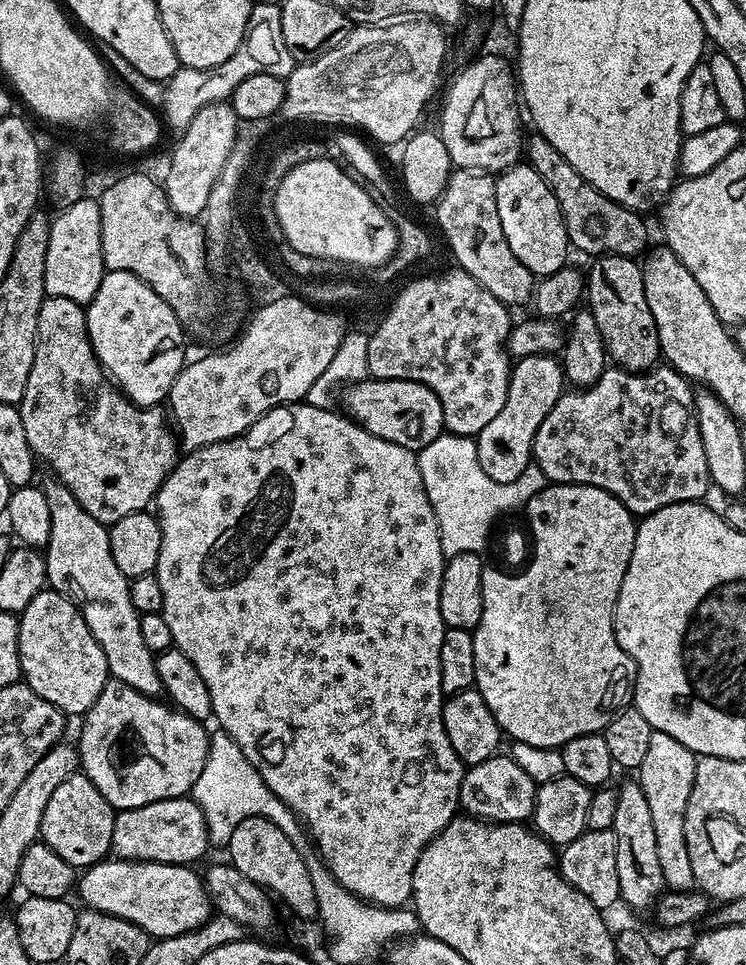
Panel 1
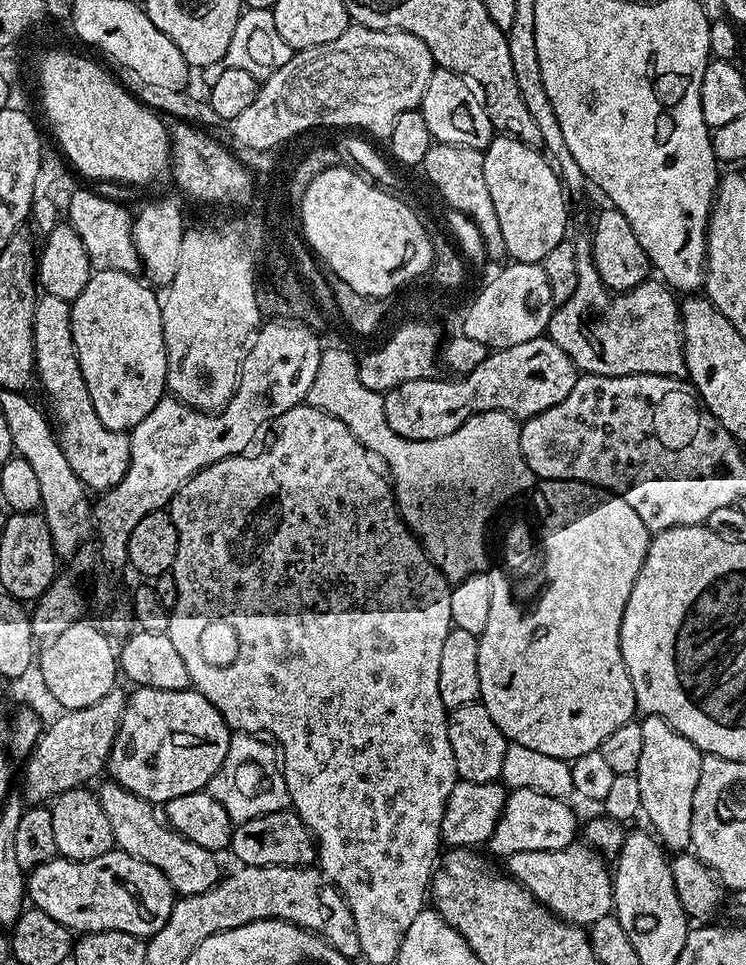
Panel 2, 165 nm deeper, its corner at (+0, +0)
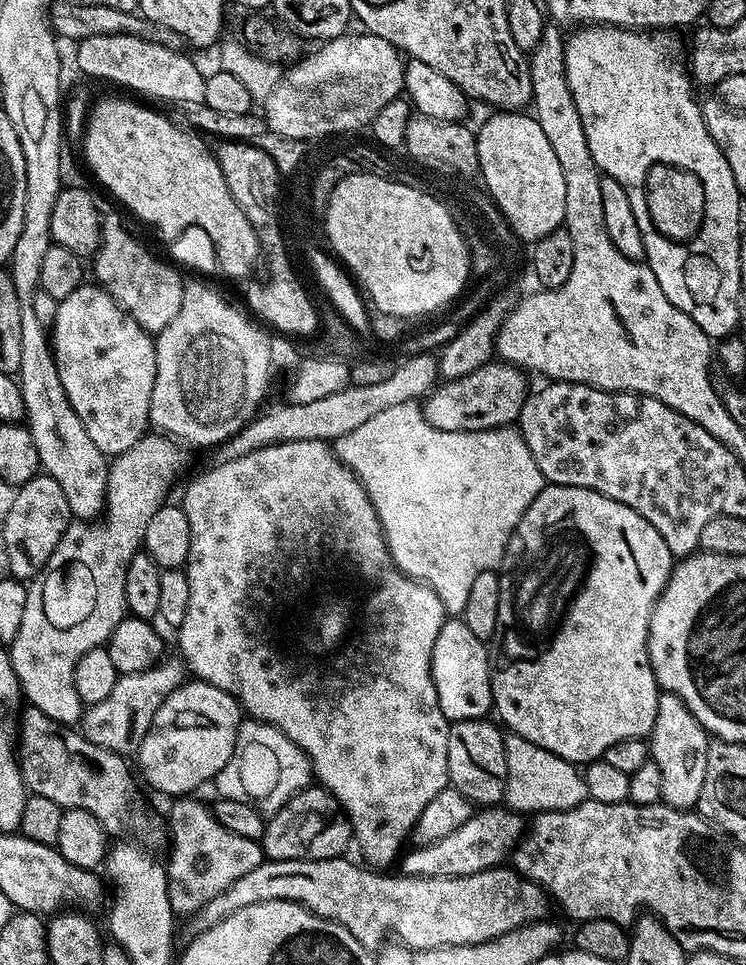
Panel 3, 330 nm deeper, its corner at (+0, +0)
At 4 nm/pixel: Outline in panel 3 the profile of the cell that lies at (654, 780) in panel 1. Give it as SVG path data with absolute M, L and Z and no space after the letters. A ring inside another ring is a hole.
M661 691L658 698L658 714L654 718L650 737L650 759L662 770L663 803L672 808L692 810L700 803L702 786L706 782L706 754L710 737L708 732L690 714L686 702L672 692Z

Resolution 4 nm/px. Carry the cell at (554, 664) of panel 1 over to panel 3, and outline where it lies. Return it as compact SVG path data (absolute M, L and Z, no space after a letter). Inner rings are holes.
M548 484L538 494L538 498L534 498L534 502L530 502L521 521L524 523L524 528L540 528L540 524L552 524L552 520L560 520L560 516L572 516L572 520L576 520L576 524L580 524L580 528L584 528L584 532L588 532L588 540L592 540L592 548L596 548L596 572L592 572L592 580L588 580L588 588L584 588L584 596L580 596L580 600L576 600L576 608L572 608L572 616L568 616L568 624L564 624L564 632L560 632L560 640L556 640L556 648L552 648L552 652L548 652L548 656L544 656L544 660L536 660L536 664L520 664L520 668L508 668L508 672L500 672L500 676L492 676L492 703L495 715L500 715L499 723L511 735L526 738L526 742L534 742L534 746L542 746L542 750L550 750L550 754L558 754L558 758L568 760L571 764L587 766L592 761L601 759L604 752L610 750L610 746L614 746L614 742L622 742L626 738L642 740L652 735L654 718L658 714L658 698L662 689L656 682L656 675L648 657L648 631L656 599L662 594L672 573L674 557L670 546L666 546L662 534L658 534L658 530L654 530L654 526L650 526L650 522L646 522L646 518L642 518L642 514L638 514L634 510L630 510L630 506L609 496L598 494L594 490Z

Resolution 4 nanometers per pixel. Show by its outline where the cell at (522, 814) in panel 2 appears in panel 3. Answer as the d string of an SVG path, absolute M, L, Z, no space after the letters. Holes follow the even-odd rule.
M484 806L473 811L472 817L458 830L425 843L425 848L405 851L398 861L398 868L405 876L426 878L450 878L478 874L487 868L503 865L511 857L513 848L520 843L526 832L526 820L521 813L507 806Z

